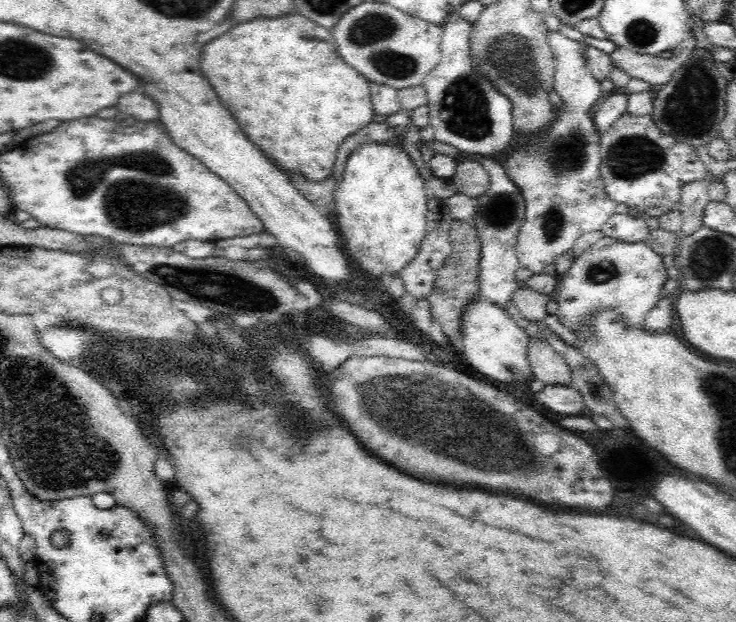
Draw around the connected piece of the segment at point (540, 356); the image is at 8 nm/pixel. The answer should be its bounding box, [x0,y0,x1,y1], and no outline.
[528,338,571,385]

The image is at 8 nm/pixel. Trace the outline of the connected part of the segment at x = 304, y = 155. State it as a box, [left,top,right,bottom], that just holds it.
[202,12,376,183]

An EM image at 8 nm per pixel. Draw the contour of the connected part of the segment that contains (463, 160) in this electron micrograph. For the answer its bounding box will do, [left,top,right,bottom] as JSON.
[450,153,490,197]

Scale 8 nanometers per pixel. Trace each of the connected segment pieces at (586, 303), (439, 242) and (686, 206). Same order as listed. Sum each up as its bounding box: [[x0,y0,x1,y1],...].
[[554,236,672,333],[399,196,454,300],[677,177,712,241]]

